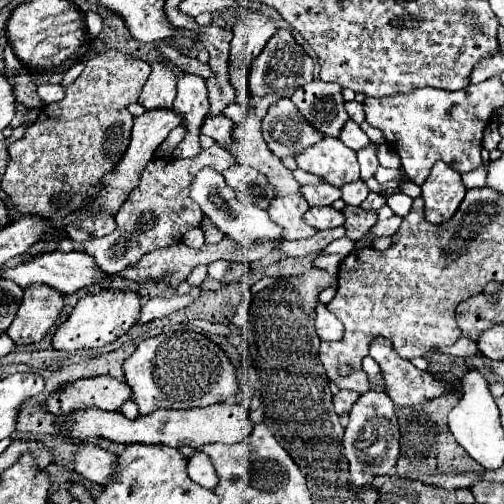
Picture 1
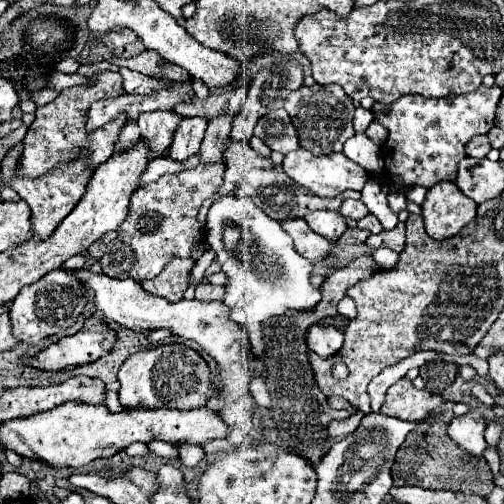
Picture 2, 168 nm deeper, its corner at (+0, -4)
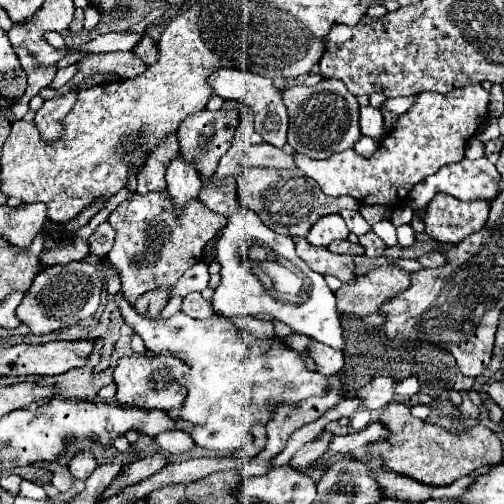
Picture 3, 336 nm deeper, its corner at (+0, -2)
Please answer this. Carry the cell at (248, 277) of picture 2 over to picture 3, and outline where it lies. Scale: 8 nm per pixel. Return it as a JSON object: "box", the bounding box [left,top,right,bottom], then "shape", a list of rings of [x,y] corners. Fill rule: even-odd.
{"box":[212,208,344,350],"shape":[[[242,208],[238,214],[228,216],[228,224],[222,230],[218,244],[216,244],[216,256],[218,262],[222,264],[222,282],[214,292],[212,298],[212,306],[214,312],[220,316],[256,316],[256,314],[268,314],[272,318],[278,318],[280,322],[288,324],[294,332],[306,334],[330,348],[336,350],[344,350],[344,338],[342,338],[342,328],[340,328],[340,320],[338,320],[338,312],[336,312],[336,298],[330,292],[330,288],[324,282],[324,276],[318,272],[310,272],[310,268],[304,264],[304,260],[300,260],[296,256],[296,248],[294,248],[294,240],[290,236],[282,236],[276,234],[274,230],[270,230],[268,226],[262,224],[262,220],[258,218],[256,212],[252,212],[250,208]],[[254,242],[266,246],[273,250],[275,262],[285,266],[292,273],[296,274],[303,281],[298,294],[293,295],[285,293],[285,296],[275,290],[273,287],[264,289],[262,282],[258,276],[254,274],[254,270],[246,264],[244,260],[244,250],[250,248]]]}

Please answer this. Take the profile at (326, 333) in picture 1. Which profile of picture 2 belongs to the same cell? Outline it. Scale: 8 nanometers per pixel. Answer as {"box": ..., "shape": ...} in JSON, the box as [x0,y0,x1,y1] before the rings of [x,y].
{"box":[306,324,344,358],"shape":[[[314,324],[306,332],[306,342],[308,342],[308,348],[316,352],[320,358],[330,358],[332,354],[338,352],[338,348],[342,348],[344,336],[334,326]]]}

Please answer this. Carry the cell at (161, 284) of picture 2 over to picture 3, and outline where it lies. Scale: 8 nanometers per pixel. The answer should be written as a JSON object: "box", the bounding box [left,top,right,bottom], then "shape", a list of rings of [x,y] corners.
{"box":[134,288,172,318],"shape":[[[158,288],[158,290],[146,292],[144,296],[140,296],[134,302],[134,310],[142,312],[148,318],[156,318],[160,314],[160,310],[166,306],[166,302],[170,298],[170,290],[172,288]]]}

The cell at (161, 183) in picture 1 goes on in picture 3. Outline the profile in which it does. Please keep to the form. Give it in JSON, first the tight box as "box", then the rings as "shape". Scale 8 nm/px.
{"box":[108,190,226,302],"shape":[[[162,190],[130,196],[110,214],[108,222],[116,230],[108,260],[120,272],[122,294],[128,302],[136,302],[138,296],[150,290],[174,286],[178,278],[200,260],[204,246],[226,226],[226,216],[214,214],[200,200],[192,200],[186,204],[184,214],[176,218],[170,196]]]}

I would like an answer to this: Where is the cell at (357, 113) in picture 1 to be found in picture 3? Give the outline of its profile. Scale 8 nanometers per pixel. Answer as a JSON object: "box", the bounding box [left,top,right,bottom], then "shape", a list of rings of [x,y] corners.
{"box":[360,106,386,142],"shape":[[[366,106],[360,110],[360,128],[362,128],[362,136],[370,136],[378,142],[382,142],[386,138],[382,112],[378,108]]]}

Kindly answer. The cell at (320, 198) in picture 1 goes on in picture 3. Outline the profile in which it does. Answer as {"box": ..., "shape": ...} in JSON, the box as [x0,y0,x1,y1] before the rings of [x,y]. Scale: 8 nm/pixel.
{"box":[238,168,358,238],"shape":[[[248,168],[244,172],[244,182],[238,178],[238,194],[246,208],[258,212],[260,220],[272,228],[274,232],[286,234],[290,238],[302,236],[306,238],[306,232],[310,232],[312,224],[316,224],[318,218],[328,214],[338,214],[340,210],[358,210],[358,200],[350,196],[330,198],[326,196],[314,180],[308,176],[296,176],[296,170],[274,170],[274,168]]]}

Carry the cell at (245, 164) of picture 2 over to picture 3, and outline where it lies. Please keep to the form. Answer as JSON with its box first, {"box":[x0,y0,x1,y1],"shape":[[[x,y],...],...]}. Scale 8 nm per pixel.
{"box":[244,142,296,168],"shape":[[[266,142],[252,146],[244,158],[244,162],[251,167],[268,168],[296,168],[294,154],[286,154],[284,150],[270,146]]]}

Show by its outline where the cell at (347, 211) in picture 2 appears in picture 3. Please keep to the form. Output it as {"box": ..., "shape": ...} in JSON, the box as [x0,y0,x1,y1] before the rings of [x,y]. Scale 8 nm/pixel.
{"box":[340,210,370,236],"shape":[[[342,210],[340,212],[340,216],[346,220],[346,226],[348,226],[348,230],[352,232],[352,234],[356,234],[356,236],[362,236],[362,234],[366,234],[366,232],[370,232],[370,224],[358,214],[358,212],[352,212],[352,210]]]}

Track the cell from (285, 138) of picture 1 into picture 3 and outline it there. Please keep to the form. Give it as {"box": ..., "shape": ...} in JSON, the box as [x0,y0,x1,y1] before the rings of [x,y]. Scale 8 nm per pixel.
{"box":[210,68,288,148],"shape":[[[220,68],[214,70],[214,74],[210,76],[210,86],[214,88],[214,94],[218,94],[223,100],[233,100],[240,104],[244,104],[254,118],[254,130],[262,136],[264,142],[282,148],[286,144],[286,130],[288,130],[288,114],[286,114],[286,106],[282,102],[280,92],[274,88],[272,80],[252,74],[252,72],[244,72],[244,70],[232,70],[232,68]]]}

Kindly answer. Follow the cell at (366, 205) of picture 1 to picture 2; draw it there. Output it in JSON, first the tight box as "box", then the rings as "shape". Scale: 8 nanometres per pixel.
{"box":[356,214,382,234],"shape":[[[366,214],[366,218],[360,218],[360,220],[356,222],[356,226],[366,228],[366,230],[370,230],[372,234],[382,232],[382,224],[380,224],[380,220],[378,220],[374,214]]]}

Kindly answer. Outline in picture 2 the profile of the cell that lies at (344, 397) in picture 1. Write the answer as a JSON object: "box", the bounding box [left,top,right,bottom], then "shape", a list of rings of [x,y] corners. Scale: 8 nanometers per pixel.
{"box":[328,410,364,436],"shape":[[[352,410],[352,414],[346,420],[334,420],[334,422],[330,422],[328,436],[346,436],[346,434],[354,432],[358,428],[358,424],[360,424],[360,418],[364,418],[362,412],[360,410]]]}

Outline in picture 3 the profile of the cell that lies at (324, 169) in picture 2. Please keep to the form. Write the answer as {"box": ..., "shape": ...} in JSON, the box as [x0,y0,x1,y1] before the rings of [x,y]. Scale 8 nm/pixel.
{"box":[296,84,488,208],"shape":[[[480,84],[458,88],[448,94],[424,92],[416,96],[412,110],[398,118],[396,128],[380,142],[374,156],[362,158],[354,150],[344,150],[326,160],[314,160],[296,154],[296,164],[320,184],[326,196],[352,196],[360,204],[398,208],[404,204],[414,184],[436,174],[442,166],[464,158],[464,148],[470,136],[480,130],[486,118],[488,92]]]}

